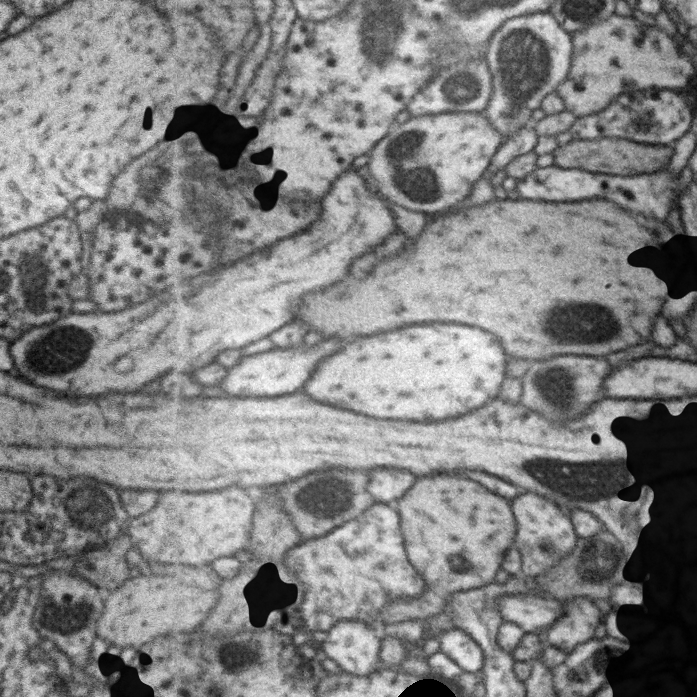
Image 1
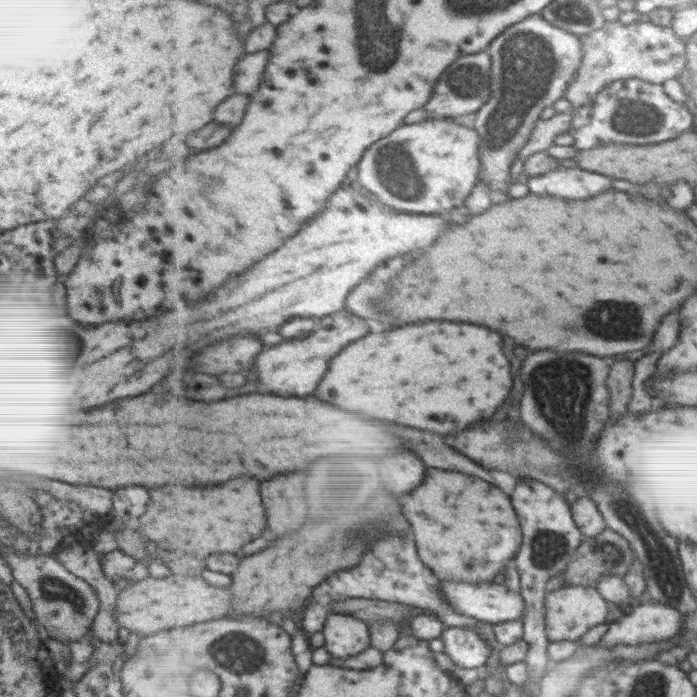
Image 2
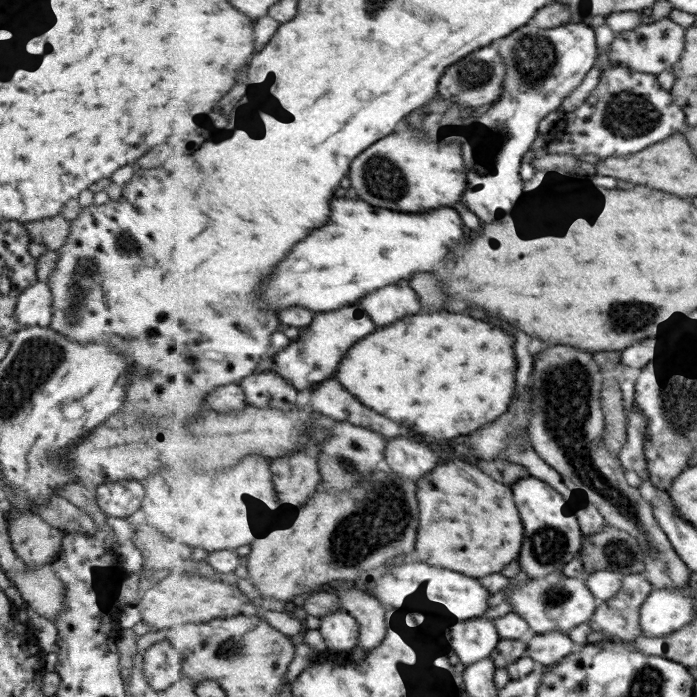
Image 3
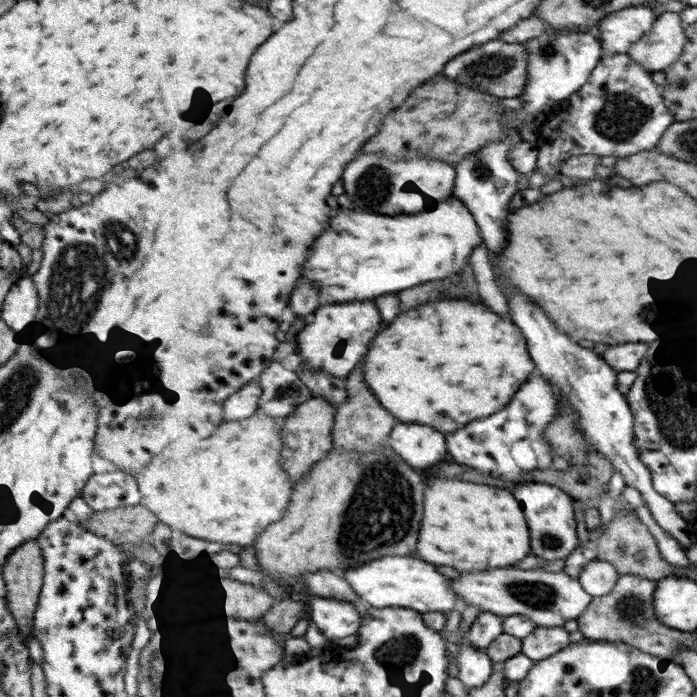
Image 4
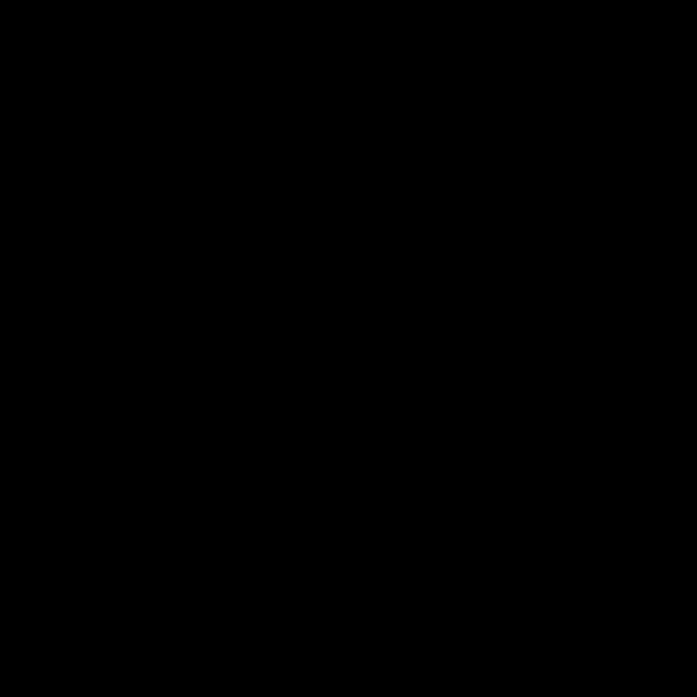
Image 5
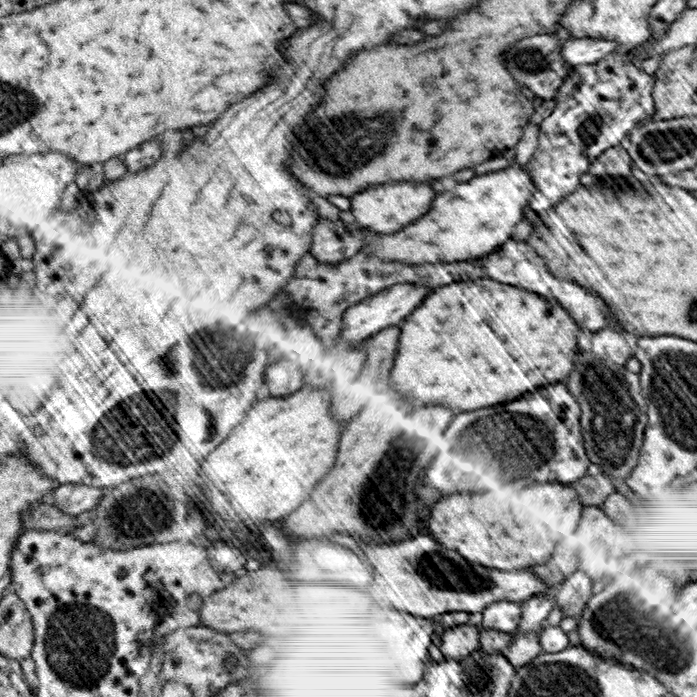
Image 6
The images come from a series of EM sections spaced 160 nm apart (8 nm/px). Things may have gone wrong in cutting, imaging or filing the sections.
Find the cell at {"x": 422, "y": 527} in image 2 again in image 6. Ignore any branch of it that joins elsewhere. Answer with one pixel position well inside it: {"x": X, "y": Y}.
{"x": 501, "y": 534}

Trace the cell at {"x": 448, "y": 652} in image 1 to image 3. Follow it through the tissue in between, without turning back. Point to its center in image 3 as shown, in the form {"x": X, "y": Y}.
{"x": 474, "y": 641}

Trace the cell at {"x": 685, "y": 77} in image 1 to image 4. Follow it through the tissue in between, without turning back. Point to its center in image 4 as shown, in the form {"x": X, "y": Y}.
{"x": 665, "y": 44}

